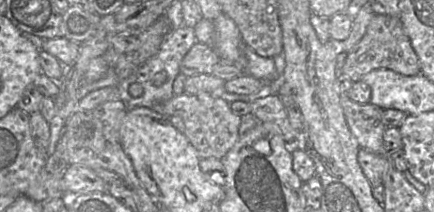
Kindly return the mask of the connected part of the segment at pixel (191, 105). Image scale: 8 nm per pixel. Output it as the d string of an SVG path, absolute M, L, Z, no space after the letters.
M185 92L174 95L169 100L152 108L159 114L170 117L180 116L184 123L184 135L196 149L199 158L215 157L221 159L236 143L240 133L241 116L230 108L230 103L220 97L203 92L189 95Z

